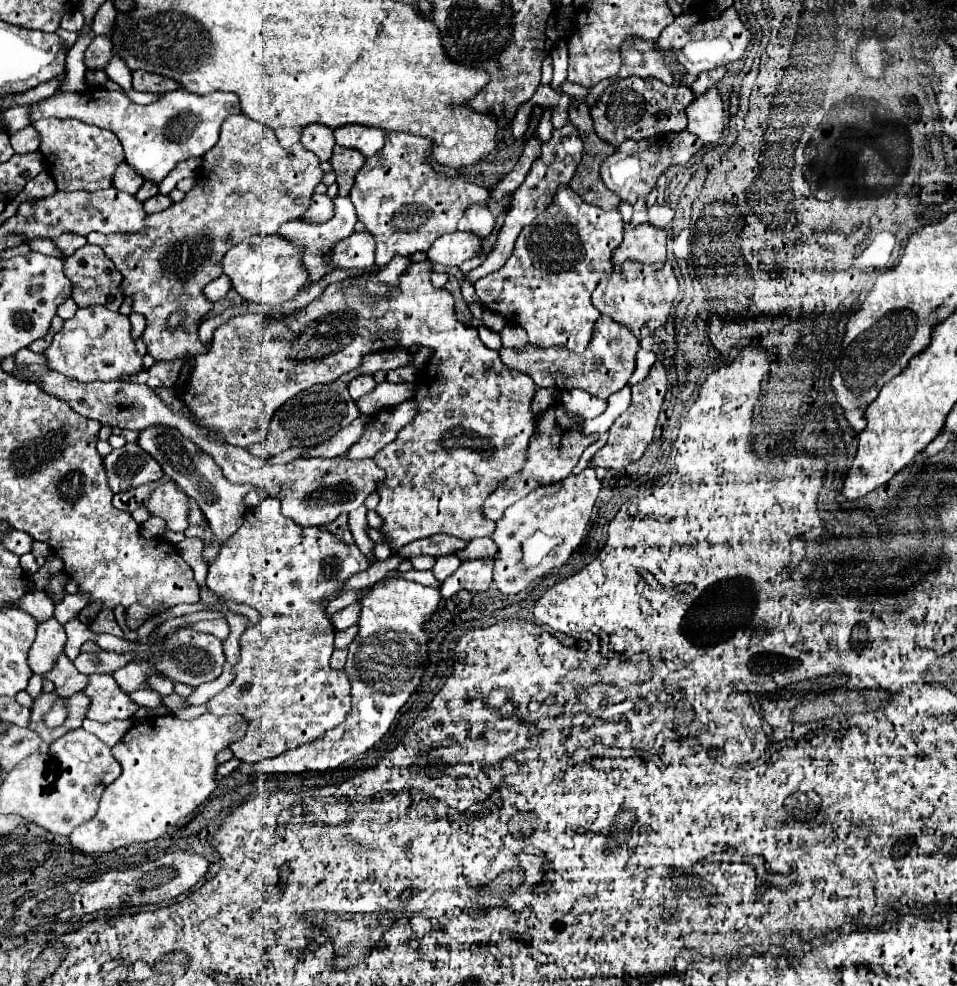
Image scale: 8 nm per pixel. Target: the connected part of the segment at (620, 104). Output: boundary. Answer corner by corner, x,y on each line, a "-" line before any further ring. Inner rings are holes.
629,76
613,82
593,104
591,118
595,130
609,144
619,146
623,140
643,140
655,134
681,132
687,126
685,108
695,100
695,94
689,86
667,86
655,78

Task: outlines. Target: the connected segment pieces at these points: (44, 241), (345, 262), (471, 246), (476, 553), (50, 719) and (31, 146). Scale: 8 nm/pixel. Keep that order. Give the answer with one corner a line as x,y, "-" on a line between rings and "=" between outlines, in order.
33,238
31,242
27,242
27,246
31,250
37,250
37,252
43,252
43,254
51,254
51,256
61,256
61,252
55,248
55,244
49,240
49,238
=
355,232
351,240
343,240
331,254
339,268
371,268
375,264
375,240
371,232
=
453,232
435,240
435,244
431,246
431,252
427,252
427,258
431,262
459,266
465,260
479,256
479,250
481,250
481,240
477,236
=
490,537
475,538
469,542
469,546
463,550
469,552
469,559
495,558
497,556
497,544
=
57,698
53,708
43,716
43,722
45,722
47,728
57,728
57,726
61,726
65,722
67,714
69,714
67,712
67,700
65,698
=
25,126
25,128
17,130
15,134
11,134
11,146
13,146
15,154
35,152
35,150
39,150
39,142
41,142
41,136
31,126

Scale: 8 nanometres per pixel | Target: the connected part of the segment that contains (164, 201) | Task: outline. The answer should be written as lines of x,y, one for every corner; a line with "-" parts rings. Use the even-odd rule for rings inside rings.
157,194
157,196
153,196
153,198
149,198
149,200
143,202
143,210
145,210
147,214
155,214
155,212
167,210
171,204
173,204
173,200
171,200
169,196

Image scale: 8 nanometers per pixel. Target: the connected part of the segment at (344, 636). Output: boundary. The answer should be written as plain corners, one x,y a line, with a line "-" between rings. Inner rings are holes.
351,626
347,630
341,630
341,632
335,632
335,650
347,648
353,642
355,634
357,634
357,628
355,626

